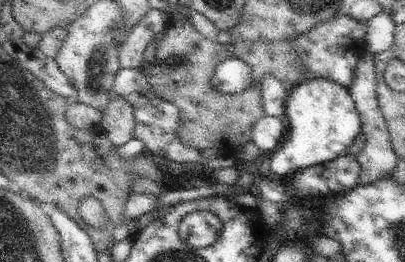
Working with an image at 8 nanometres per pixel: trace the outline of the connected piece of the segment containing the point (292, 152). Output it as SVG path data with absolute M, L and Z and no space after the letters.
M307 79L290 91L285 105L285 138L273 152L271 165L272 176L287 179L299 171L323 165L346 155L360 135L360 116L351 97L350 89L329 81L329 79Z

